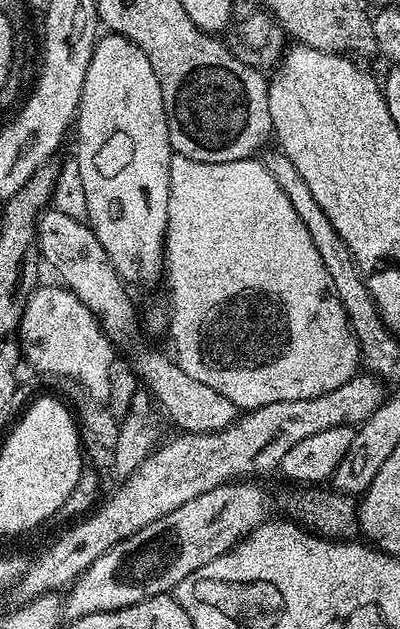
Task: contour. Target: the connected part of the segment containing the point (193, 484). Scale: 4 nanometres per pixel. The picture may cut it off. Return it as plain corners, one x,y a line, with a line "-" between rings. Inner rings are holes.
362,371
357,375
352,376
348,379
348,383
344,383
340,387
336,387
332,391
328,391
324,395
316,395
312,399
284,399
283,401
277,401
276,403
268,403
264,407
259,409
251,409
249,411
243,412
241,415
237,416
230,425
224,427
223,429
216,430
212,433
187,433
179,432
177,435
179,437
174,437
170,442
165,445
165,443
159,444
155,448
154,452
149,453
149,455
144,459
144,463
140,463
140,467
136,467
136,471
129,474
125,478
124,482
106,501
103,500
101,504
97,506
89,515
73,522
54,542
50,545
50,550
47,553
42,553
34,562
27,564
25,566
24,572
16,586
16,592
22,596
22,599
29,599
32,597
39,597
45,593
53,593
55,591
63,590
65,587
72,585
77,581
80,574
82,574
88,567
92,567
92,563
96,563
96,559
100,559
100,555
104,555
104,551
108,551
111,547
115,546
116,543
122,542
123,539
127,538
128,535
135,534
136,531
140,531
140,528
146,527
148,523
155,522
156,519
163,515
168,515
171,511
176,511
178,507
182,507
184,503
188,503
189,500
196,498
198,495
204,494
206,491
210,491
213,487
217,485
225,485
231,482
233,479
243,478
245,475
254,475
250,473
266,473
269,469
277,470
281,466
284,455
288,455
288,451
292,451
292,447
296,447
296,443
300,443
300,439
308,439
308,435
316,435
319,431
326,431
328,427
340,427
341,425
349,425
351,427
357,427
366,421
372,415
372,411
376,411
379,406
382,405
384,397
382,393
384,389
383,384
378,380
377,377

